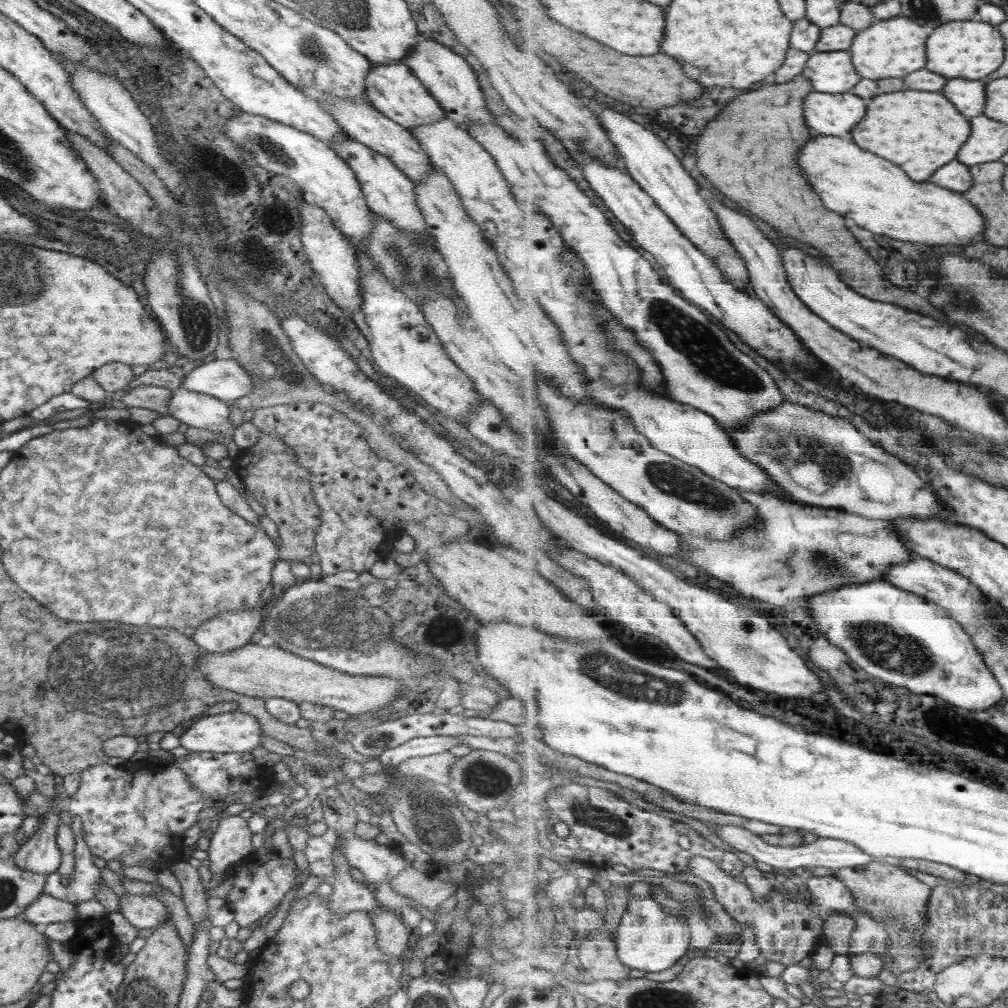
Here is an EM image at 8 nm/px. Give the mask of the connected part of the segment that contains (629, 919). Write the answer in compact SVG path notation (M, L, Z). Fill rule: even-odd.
M655 898L629 903L617 932L618 956L624 964L648 972L664 972L680 962L690 950L692 928L689 915L674 915Z

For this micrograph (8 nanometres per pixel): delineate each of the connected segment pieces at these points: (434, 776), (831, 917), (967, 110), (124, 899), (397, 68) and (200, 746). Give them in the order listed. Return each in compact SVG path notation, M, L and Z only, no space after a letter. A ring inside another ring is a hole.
M442 752L431 756L418 756L402 762L396 770L400 775L416 776L437 784L448 785L451 767L460 757Z
M827 912L824 921L825 936L836 954L851 955L852 935L858 928L858 919L844 912Z
M967 78L952 79L944 88L946 96L958 104L966 116L982 116L988 106L989 79L970 80Z
M124 894L119 898L120 910L126 920L138 929L150 929L169 920L164 902L154 895Z
M372 63L365 79L368 101L384 116L403 127L410 128L424 125L445 115L438 101L414 77L413 72L404 63Z
M236 710L221 715L207 715L198 719L190 728L186 729L179 739L180 746L189 752L251 754L255 748L262 747L264 734L262 725L260 725L260 721L256 717Z

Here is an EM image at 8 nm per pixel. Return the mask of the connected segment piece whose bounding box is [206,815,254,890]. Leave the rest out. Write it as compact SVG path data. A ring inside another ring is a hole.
M226 816L220 820L207 850L210 861L208 869L212 872L213 877L206 890L209 890L210 887L220 886L228 866L238 865L254 852L252 843L250 843L251 835L248 824L242 816Z

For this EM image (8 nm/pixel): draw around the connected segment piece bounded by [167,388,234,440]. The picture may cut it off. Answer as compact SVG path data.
M180 388L172 391L167 414L188 426L220 433L221 440L223 434L233 434L234 426L228 420L229 410L224 402L214 396Z

